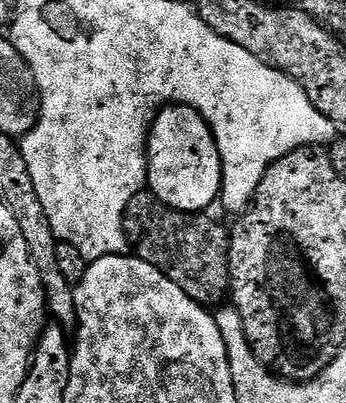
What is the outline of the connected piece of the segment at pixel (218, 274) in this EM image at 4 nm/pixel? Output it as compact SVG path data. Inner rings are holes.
M148 190L135 194L125 212L125 237L129 239L132 255L155 266L155 270L171 278L171 282L182 288L195 303L206 306L220 305L224 301L221 299L224 296L226 299L229 292L229 234L230 229L212 220L209 214L180 212L167 206Z

